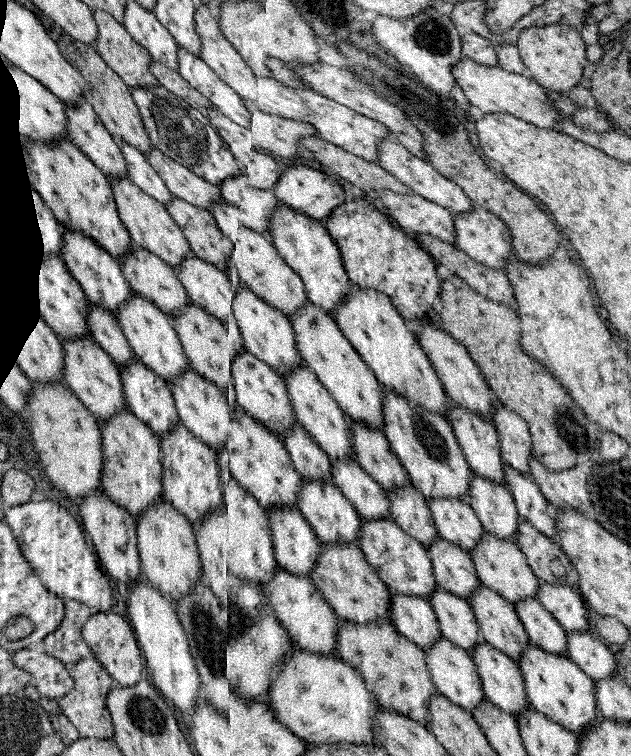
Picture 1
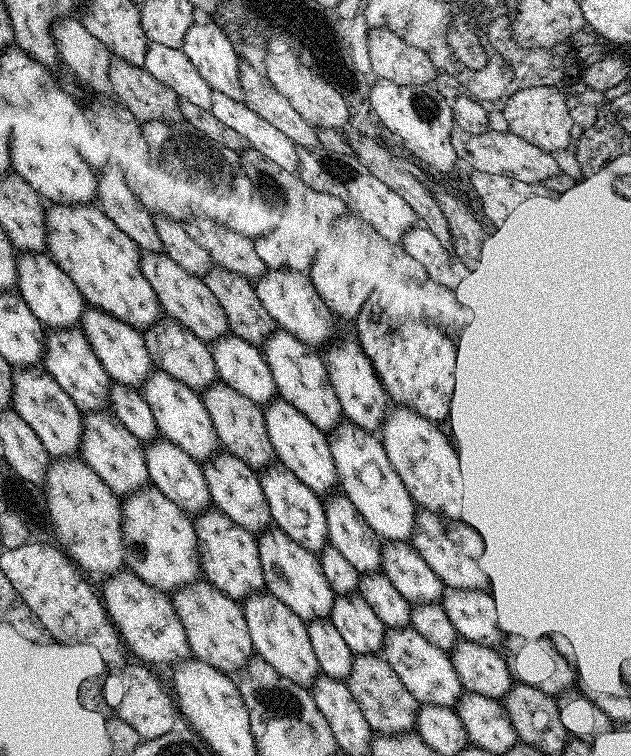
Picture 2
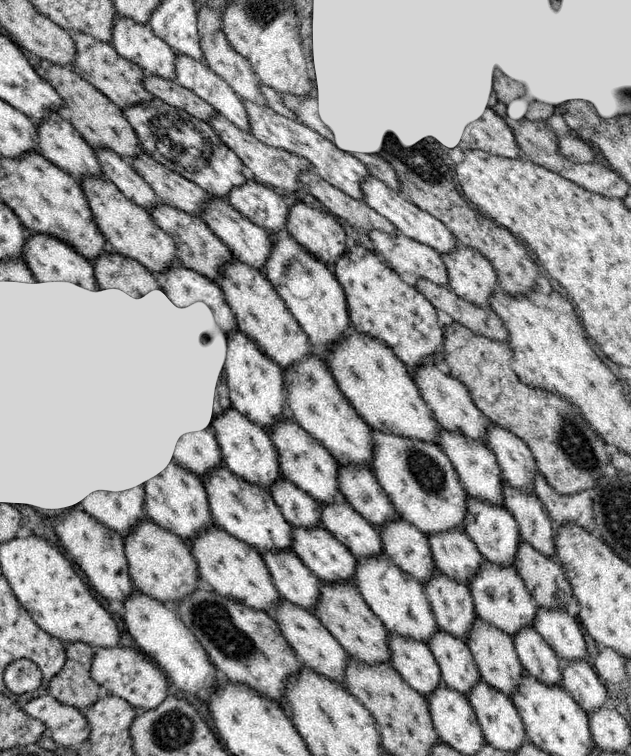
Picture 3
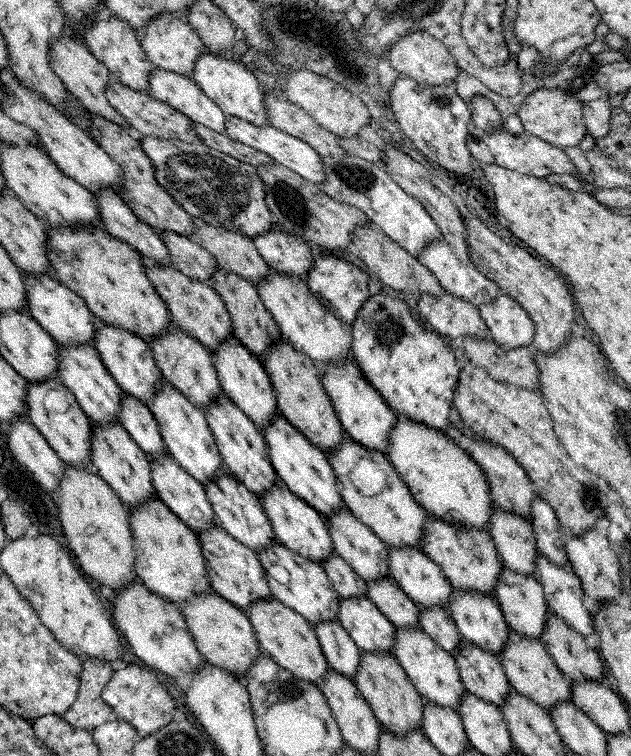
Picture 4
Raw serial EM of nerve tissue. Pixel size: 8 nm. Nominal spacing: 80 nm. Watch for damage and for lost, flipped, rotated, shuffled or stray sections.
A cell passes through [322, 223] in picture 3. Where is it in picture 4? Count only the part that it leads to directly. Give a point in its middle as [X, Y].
[343, 288]

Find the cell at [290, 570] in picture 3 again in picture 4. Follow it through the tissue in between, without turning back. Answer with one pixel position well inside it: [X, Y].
[342, 654]

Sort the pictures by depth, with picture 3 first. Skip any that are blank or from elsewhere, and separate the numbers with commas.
3, 1, 2, 4

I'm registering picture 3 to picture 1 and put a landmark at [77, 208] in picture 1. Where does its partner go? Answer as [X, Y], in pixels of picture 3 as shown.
[54, 226]

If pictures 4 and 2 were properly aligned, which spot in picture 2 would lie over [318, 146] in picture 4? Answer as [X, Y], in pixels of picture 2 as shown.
[304, 142]

